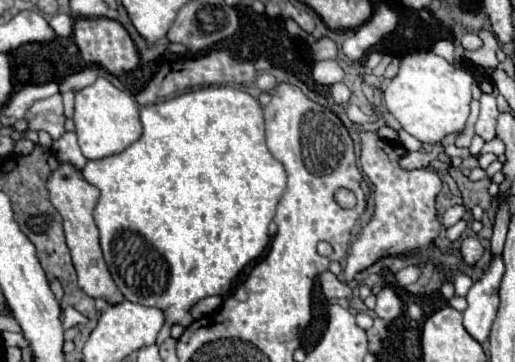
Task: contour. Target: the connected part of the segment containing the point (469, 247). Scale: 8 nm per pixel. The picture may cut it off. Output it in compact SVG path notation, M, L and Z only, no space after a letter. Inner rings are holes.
M468 236L468 238L464 238L462 240L462 246L460 246L460 252L462 252L462 258L464 258L464 262L466 264L476 264L478 260L480 260L480 256L482 256L482 244L480 244L480 240L476 238L476 236Z

